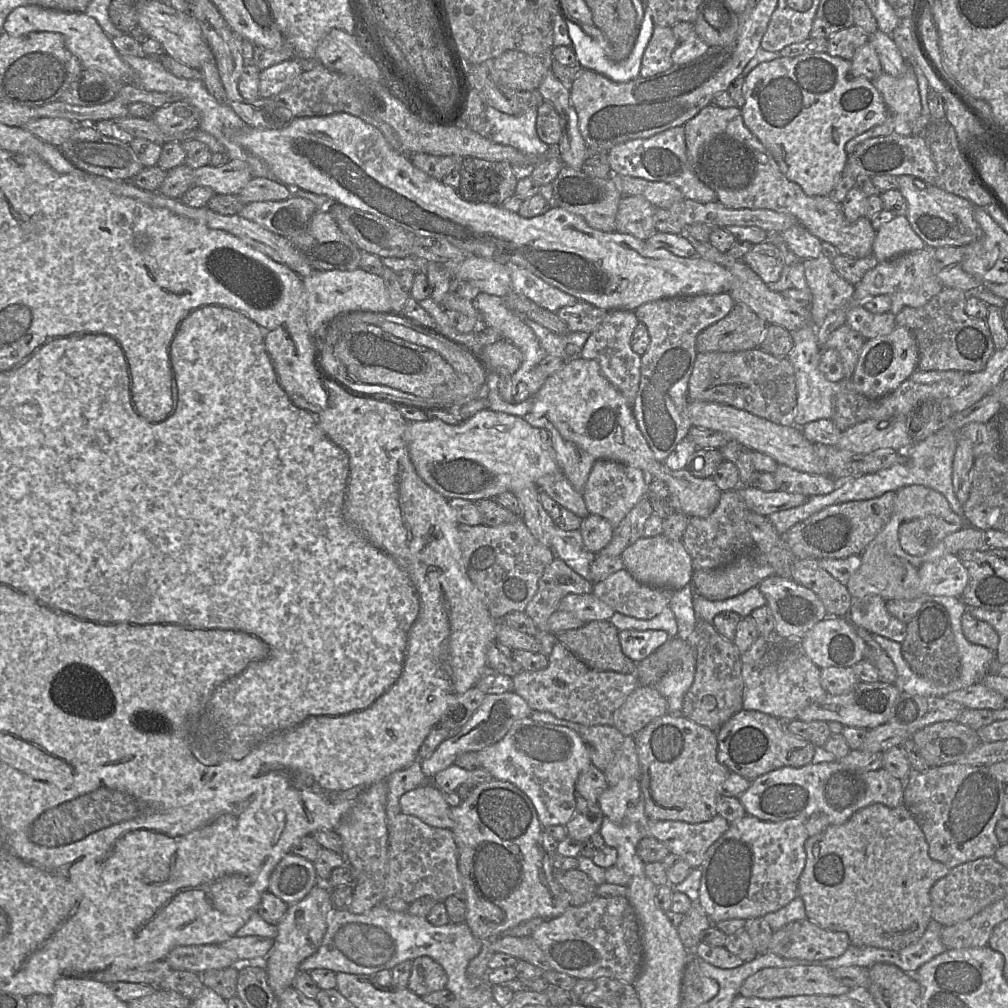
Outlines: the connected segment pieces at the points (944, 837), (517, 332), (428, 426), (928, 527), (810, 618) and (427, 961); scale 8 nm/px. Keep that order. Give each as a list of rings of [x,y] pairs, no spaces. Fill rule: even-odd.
[[[948,763],[930,767],[925,771],[913,772],[905,782],[904,804],[925,835],[930,858],[943,863],[950,869],[980,858],[994,858],[1001,845],[995,828],[997,822],[1004,817],[1005,786],[1006,784],[990,772],[988,766]]]
[[[480,292],[473,301],[481,321],[502,334],[503,339],[515,345],[523,355],[519,369],[511,375],[511,385],[518,387],[520,381],[528,380],[528,374],[547,356],[533,330],[523,319],[511,311],[503,297]]]
[[[489,408],[482,409],[457,425],[450,425],[439,419],[408,423],[405,434],[409,456],[416,472],[446,499],[492,499],[503,492],[537,487],[537,481],[541,477],[560,471],[545,429],[531,426],[522,417]]]
[[[952,512],[941,518],[927,516],[902,523],[898,529],[901,548],[912,556],[931,551],[946,536],[966,526],[964,517]]]
[[[769,576],[758,587],[774,617],[775,632],[782,637],[800,639],[815,624],[827,617],[827,612],[819,597],[790,578]]]
[[[428,956],[412,961],[408,989],[419,997],[446,988],[448,978],[443,967]]]

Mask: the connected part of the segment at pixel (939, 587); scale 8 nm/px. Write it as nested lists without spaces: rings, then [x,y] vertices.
[[[948,554],[936,562],[926,562],[918,570],[919,591],[926,596],[961,598],[969,575],[956,555]]]

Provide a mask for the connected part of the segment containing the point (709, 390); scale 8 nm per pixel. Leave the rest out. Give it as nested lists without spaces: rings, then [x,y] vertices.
[[[759,347],[739,352],[697,353],[688,381],[690,400],[729,405],[776,424],[791,426],[797,405],[794,369],[786,356],[776,357]]]

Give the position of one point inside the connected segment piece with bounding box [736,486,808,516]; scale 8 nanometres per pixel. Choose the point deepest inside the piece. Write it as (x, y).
(763, 503)

